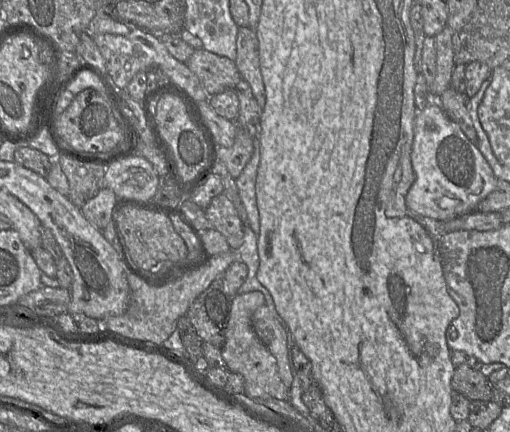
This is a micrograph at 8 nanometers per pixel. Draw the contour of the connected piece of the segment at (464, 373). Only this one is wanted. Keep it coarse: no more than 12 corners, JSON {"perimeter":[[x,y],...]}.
{"perimeter":[[457,367],[454,392],[470,401],[493,401],[493,385],[479,370]]}

